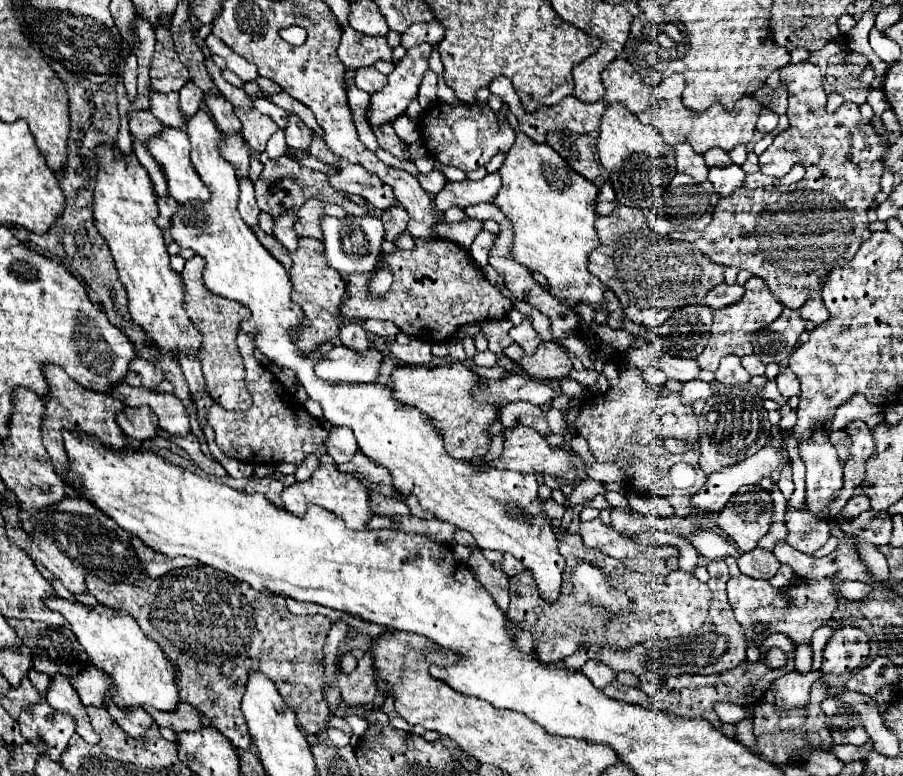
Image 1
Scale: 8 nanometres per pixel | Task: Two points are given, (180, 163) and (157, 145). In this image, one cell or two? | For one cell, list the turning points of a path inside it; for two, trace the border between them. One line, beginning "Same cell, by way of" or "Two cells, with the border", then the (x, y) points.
Same cell, by way of (169, 156)

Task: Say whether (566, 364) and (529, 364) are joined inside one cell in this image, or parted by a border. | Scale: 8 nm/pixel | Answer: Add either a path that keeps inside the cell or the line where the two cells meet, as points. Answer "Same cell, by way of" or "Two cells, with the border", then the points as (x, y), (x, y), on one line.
Same cell, by way of (547, 364)

